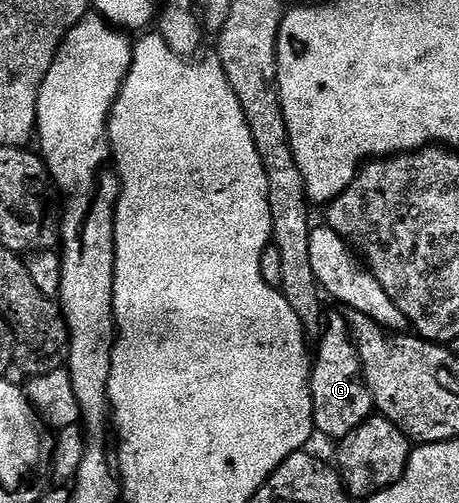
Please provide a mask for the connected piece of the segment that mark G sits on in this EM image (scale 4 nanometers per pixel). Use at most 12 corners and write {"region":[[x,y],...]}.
{"region":[[344,315],[311,360],[313,427],[345,439],[375,409]]}

